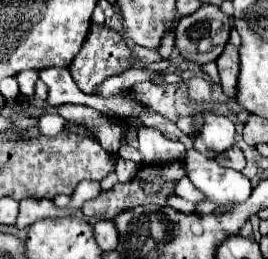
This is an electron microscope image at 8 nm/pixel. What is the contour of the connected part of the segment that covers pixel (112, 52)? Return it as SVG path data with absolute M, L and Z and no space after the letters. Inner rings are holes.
M105 24L91 26L81 52L71 64L71 76L85 94L91 94L105 78L121 74L131 62L131 52L117 32Z

